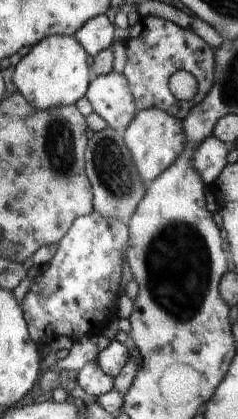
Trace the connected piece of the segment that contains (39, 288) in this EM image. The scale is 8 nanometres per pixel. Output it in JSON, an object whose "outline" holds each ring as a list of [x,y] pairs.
{"outline":[[[97,210],[79,216],[71,224],[67,234],[58,243],[57,252],[49,265],[32,273],[33,282],[22,303],[28,332],[39,348],[49,347],[51,342],[61,335],[77,341],[84,335],[91,335],[91,332],[101,332],[103,322],[117,318],[114,315],[118,312],[118,300],[122,294],[119,287],[123,264],[127,262],[129,238],[131,234],[128,222],[101,216]]]}

